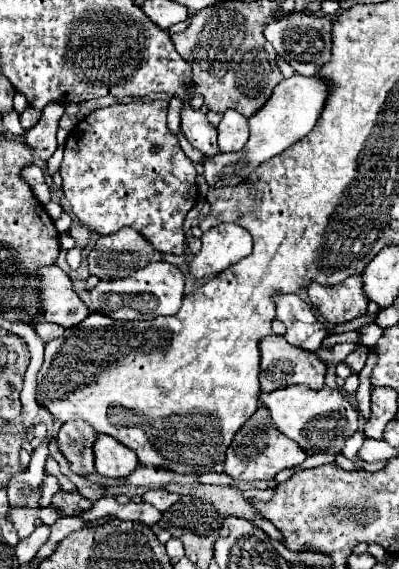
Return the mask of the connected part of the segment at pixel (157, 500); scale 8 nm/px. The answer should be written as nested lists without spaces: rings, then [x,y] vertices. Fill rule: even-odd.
[[[151,488],[149,492],[143,494],[143,500],[153,504],[159,512],[165,512],[179,500],[179,494],[171,494],[165,488]]]

